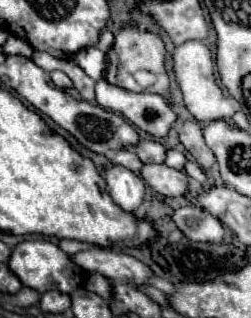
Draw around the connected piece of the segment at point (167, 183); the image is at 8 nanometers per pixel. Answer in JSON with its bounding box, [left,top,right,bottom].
[140,165,188,197]

